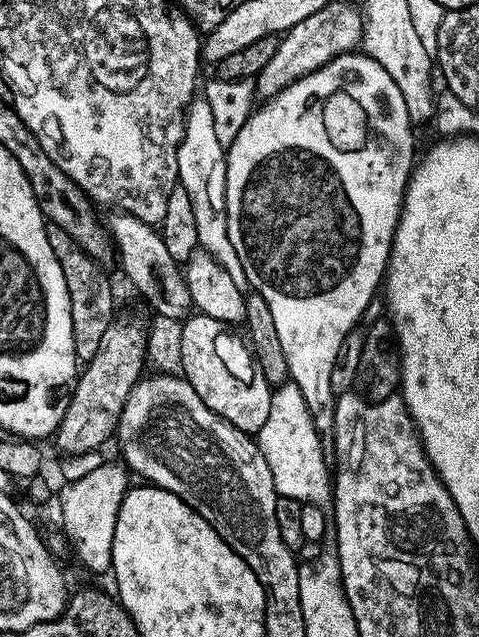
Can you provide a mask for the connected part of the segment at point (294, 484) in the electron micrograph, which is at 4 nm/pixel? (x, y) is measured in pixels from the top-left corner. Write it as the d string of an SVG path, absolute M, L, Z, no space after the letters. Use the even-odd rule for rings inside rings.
M285 382L276 386L271 393L271 408L265 425L257 432L257 442L265 461L269 465L269 473L273 473L273 485L276 496L293 497L298 503L315 503L327 509L333 503L333 475L329 470L329 459L323 456L321 432L316 429L309 413L309 405L305 405L305 397L301 397L301 389L293 382Z

